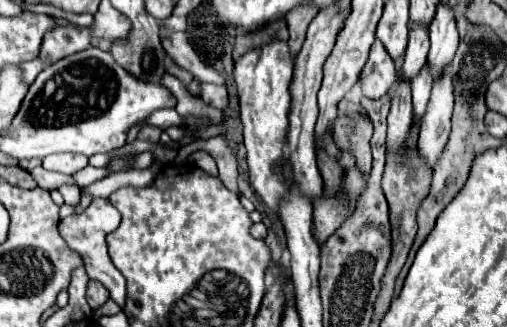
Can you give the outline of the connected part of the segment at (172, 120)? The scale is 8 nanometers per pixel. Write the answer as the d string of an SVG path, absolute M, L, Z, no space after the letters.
M160 109L160 111L156 111L156 113L152 113L146 121L144 121L144 125L154 125L154 127L160 127L160 129L168 129L168 127L172 127L172 125L182 125L184 121L182 121L182 117L174 111L174 109Z

